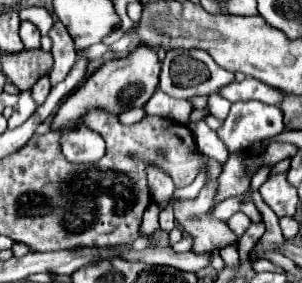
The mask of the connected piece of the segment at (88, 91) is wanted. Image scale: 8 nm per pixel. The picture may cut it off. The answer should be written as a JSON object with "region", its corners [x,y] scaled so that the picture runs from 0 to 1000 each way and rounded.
{"region":[[[457,163],[430,184],[411,212],[364,212],[344,233],[331,233],[258,318],[245,318],[219,360],[185,396],[166,459],[199,459],[199,530],[225,572],[318,572],[344,544],[344,502],[325,466],[298,459],[278,438],[278,410],[305,382],[351,389],[364,403],[397,403],[424,382],[470,382],[523,304],[523,261],[530,261],[530,219],[503,170]]]}

